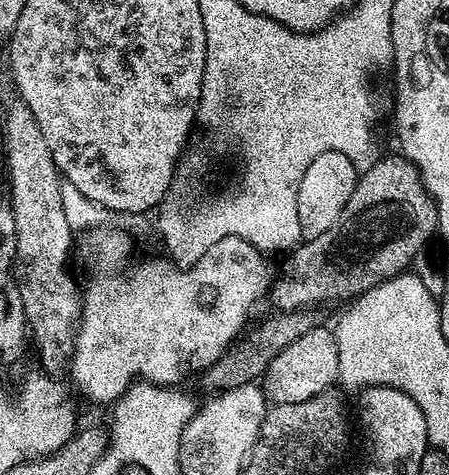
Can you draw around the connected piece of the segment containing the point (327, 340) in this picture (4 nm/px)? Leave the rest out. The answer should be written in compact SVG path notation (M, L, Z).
M316 325L273 357L267 371L261 376L261 386L264 395L272 404L296 403L309 401L309 397L330 392L334 388L331 386L336 386L338 377L339 362L335 332L330 326Z

